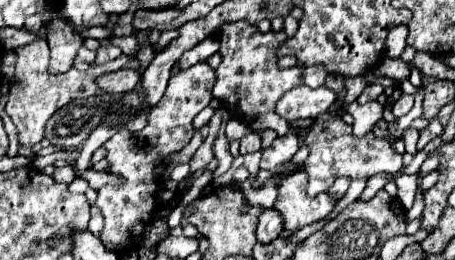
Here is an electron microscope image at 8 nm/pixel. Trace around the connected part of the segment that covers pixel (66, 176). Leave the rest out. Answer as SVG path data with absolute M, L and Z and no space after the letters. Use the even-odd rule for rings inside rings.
M69 164L63 166L63 168L55 168L53 180L55 182L63 182L63 184L71 184L75 180L75 172L73 172L73 168Z

